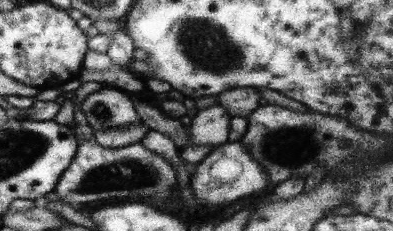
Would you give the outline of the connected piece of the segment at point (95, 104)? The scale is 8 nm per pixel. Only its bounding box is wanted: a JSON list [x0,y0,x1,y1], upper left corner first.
[81,85,141,131]

